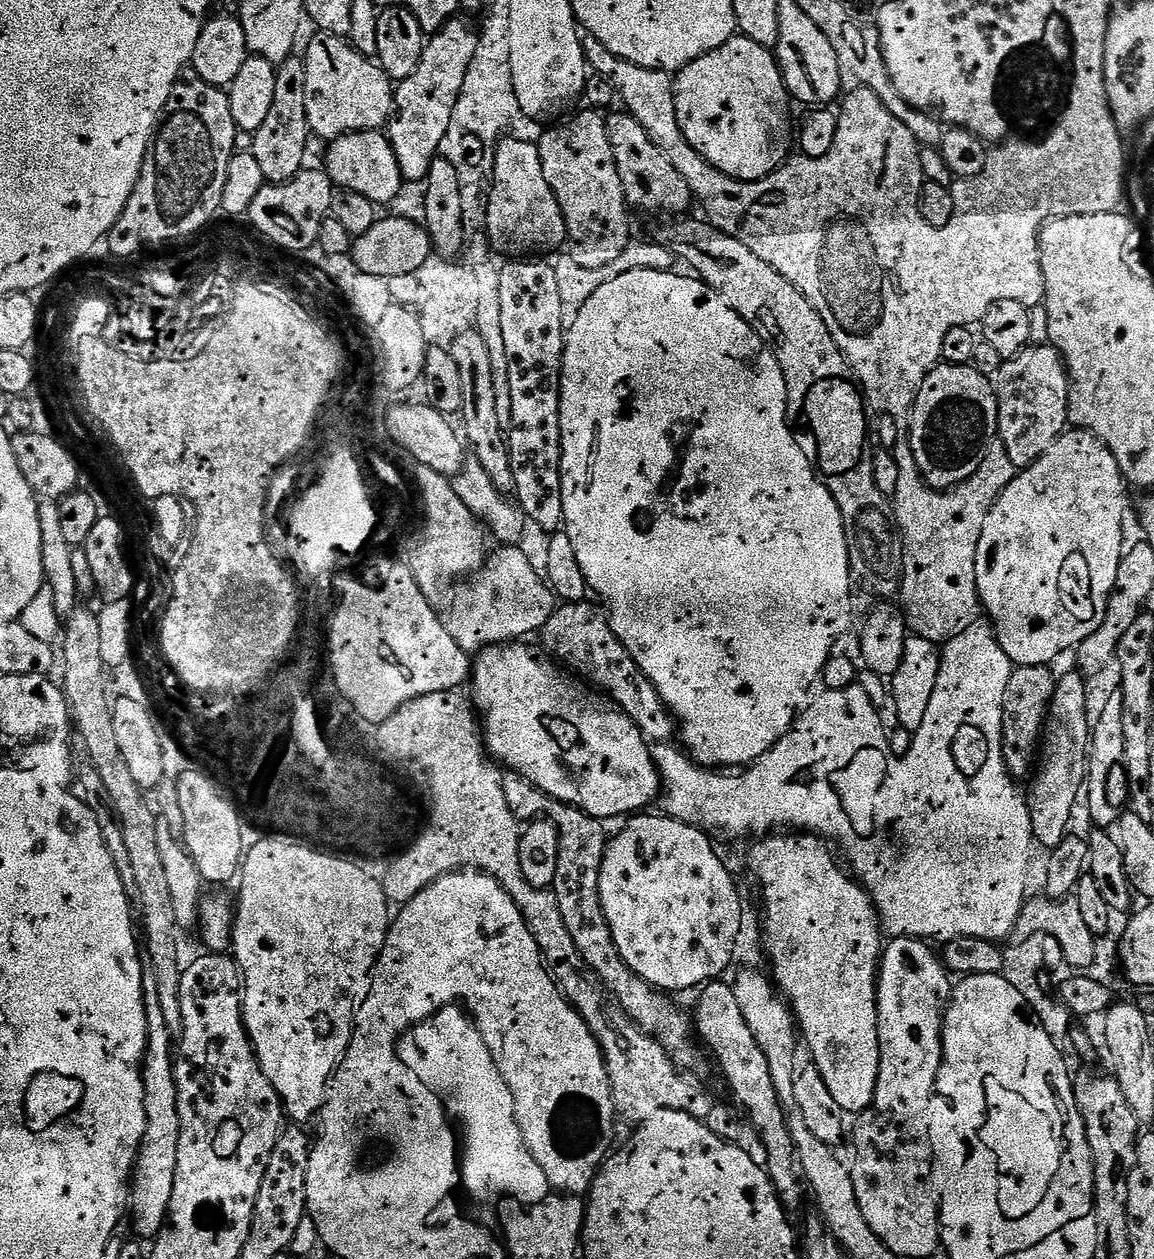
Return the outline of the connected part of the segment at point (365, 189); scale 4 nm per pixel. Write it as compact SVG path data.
M383 131L353 132L349 136L340 136L331 141L328 148L328 165L326 171L337 185L364 195L377 206L391 205L398 195L395 193L400 185L400 175L396 167L396 150L392 141Z

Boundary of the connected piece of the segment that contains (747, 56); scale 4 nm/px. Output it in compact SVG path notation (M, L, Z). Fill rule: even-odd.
M737 34L721 48L715 48L710 54L699 56L681 68L674 82L679 113L686 125L687 142L713 167L733 180L766 180L788 160L793 151L791 148L794 148L792 116L788 113L788 88L772 55L769 49L750 37Z

